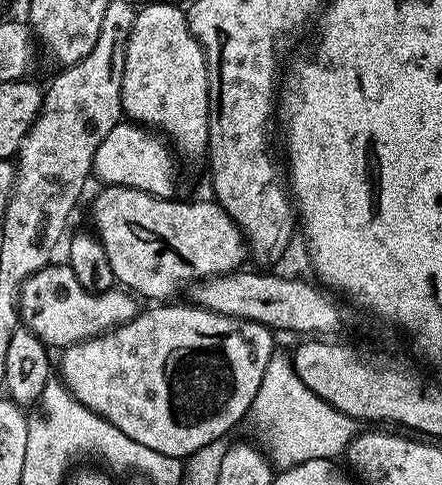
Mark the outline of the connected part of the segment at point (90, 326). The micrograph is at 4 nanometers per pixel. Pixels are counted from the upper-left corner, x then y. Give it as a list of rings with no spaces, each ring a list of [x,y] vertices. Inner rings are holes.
[[[58,265],[45,266],[31,276],[22,285],[18,301],[21,325],[33,332],[47,348],[65,348],[89,338],[98,338],[117,326],[128,324],[140,313],[139,299],[131,291],[115,288],[93,294],[76,280],[76,272],[72,272],[70,265]]]

